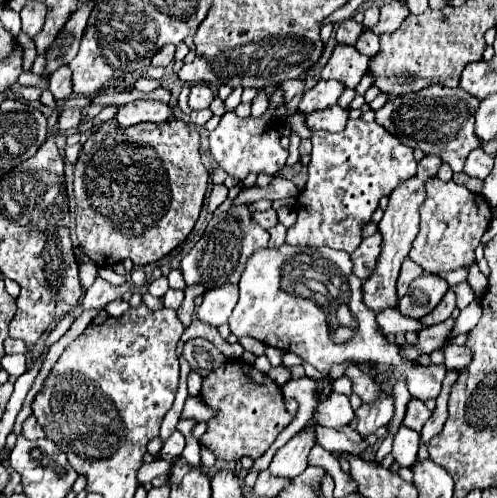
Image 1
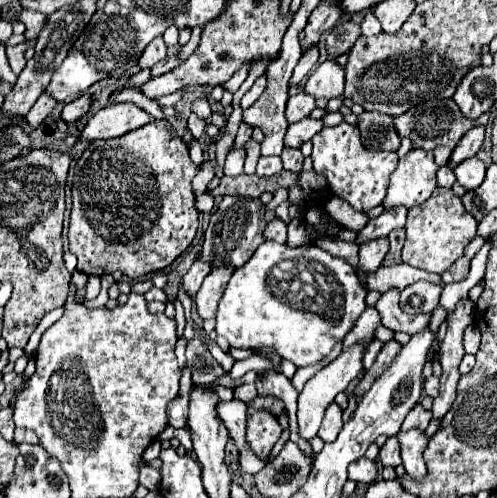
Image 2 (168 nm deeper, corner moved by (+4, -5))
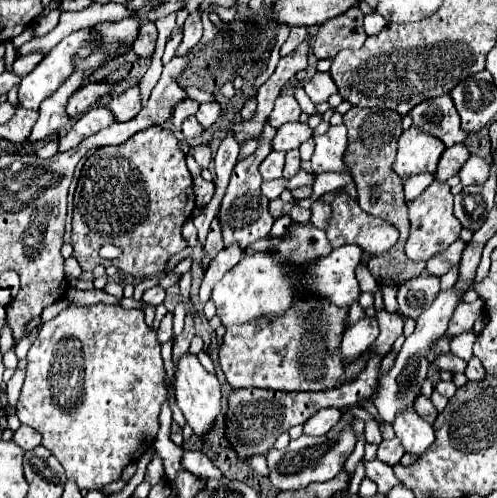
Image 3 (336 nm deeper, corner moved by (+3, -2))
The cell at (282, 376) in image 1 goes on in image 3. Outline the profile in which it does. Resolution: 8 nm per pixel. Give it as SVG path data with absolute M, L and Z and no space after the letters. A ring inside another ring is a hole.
M363 318L351 328L345 330L343 340L341 340L341 356L345 364L351 364L359 360L359 356L367 354L371 344L379 336L379 326L375 318Z

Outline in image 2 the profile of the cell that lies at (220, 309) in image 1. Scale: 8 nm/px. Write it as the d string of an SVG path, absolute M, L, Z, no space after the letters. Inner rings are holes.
M222 265L222 267L214 267L210 271L210 275L204 279L200 291L194 297L194 303L198 307L198 315L202 319L212 319L216 315L216 307L218 307L218 299L222 297L222 291L232 275L234 267L230 265Z

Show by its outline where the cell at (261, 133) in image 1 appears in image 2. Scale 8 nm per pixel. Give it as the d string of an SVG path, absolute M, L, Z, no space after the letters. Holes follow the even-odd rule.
M260 157L258 159L258 167L256 167L258 177L272 177L272 175L278 175L280 171L282 171L280 157Z

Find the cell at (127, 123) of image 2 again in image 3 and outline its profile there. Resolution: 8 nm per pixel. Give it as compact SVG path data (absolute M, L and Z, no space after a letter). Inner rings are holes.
M107 106L93 108L93 110L89 110L87 114L83 114L63 138L59 138L59 150L65 152L65 150L69 150L69 148L75 148L81 140L89 138L91 134L95 134L95 132L99 132L99 130L103 130L103 128L113 126L115 122L117 122L117 120L115 120L113 112L111 112Z

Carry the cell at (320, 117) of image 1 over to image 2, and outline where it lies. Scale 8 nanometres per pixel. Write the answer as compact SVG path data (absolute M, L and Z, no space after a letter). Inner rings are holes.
M306 117L306 119L298 121L298 123L292 123L292 125L288 127L288 131L286 131L284 147L294 147L294 149L300 147L302 143L310 141L322 127L324 127L324 125L322 125L320 119L310 119L310 117Z

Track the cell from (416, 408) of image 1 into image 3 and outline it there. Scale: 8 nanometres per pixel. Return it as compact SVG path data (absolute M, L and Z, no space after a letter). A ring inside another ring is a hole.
M423 394L415 400L415 412L417 412L425 422L429 422L429 424L433 424L435 418L437 418L437 410L435 410L435 406L433 406L431 400L425 398Z

